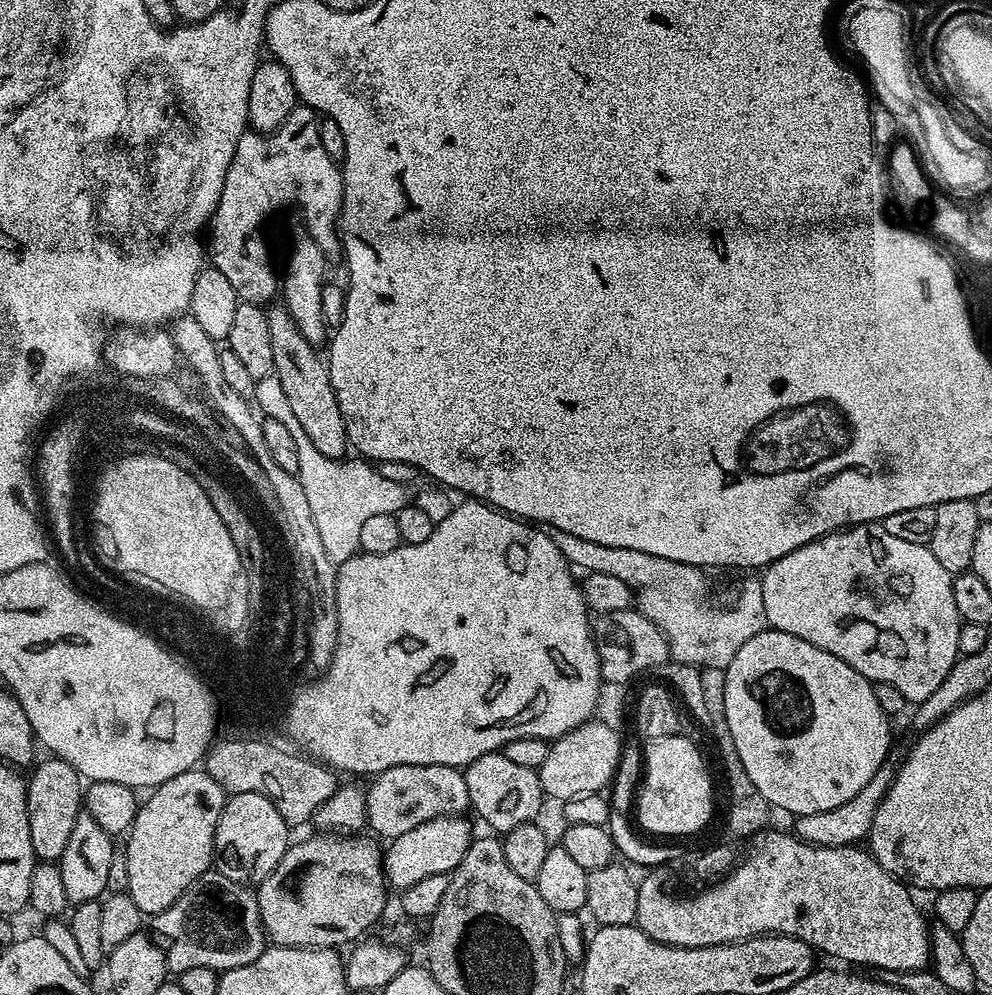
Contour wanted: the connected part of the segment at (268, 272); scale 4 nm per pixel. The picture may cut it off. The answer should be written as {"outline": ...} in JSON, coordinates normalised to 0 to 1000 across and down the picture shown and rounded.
{"outline":[[[299,107],[288,119],[288,123],[284,123],[284,127],[279,133],[265,134],[247,131],[244,139],[240,139],[240,147],[236,150],[236,159],[232,159],[232,171],[228,171],[228,183],[224,187],[224,195],[222,202],[214,215],[212,222],[212,233],[214,229],[214,238],[209,238],[208,253],[212,258],[213,268],[224,271],[224,276],[227,277],[228,283],[232,283],[232,287],[236,287],[236,295],[240,295],[240,299],[247,306],[260,306],[263,308],[269,307],[274,296],[279,296],[280,293],[280,273],[274,270],[274,253],[270,250],[270,241],[266,238],[266,224],[273,219],[277,213],[282,213],[285,209],[290,209],[293,205],[299,205],[302,208],[302,213],[306,216],[306,225],[309,236],[315,238],[315,241],[320,245],[324,252],[327,253],[328,258],[335,259],[335,257],[342,258],[345,250],[343,248],[343,239],[341,236],[341,218],[343,215],[343,204],[347,201],[347,174],[344,166],[337,160],[333,159],[333,155],[329,155],[328,149],[325,147],[325,139],[323,138],[323,126],[320,124],[320,114],[316,113],[309,107]]]}

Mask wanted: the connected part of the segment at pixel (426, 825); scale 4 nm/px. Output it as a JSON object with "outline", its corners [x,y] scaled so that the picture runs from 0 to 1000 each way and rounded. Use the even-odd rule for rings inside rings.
{"outline":[[[467,819],[443,820],[433,826],[425,826],[425,830],[417,830],[417,834],[409,834],[409,838],[394,844],[385,860],[388,885],[396,893],[399,891],[400,894],[406,894],[417,890],[417,886],[425,886],[425,882],[433,882],[433,878],[455,878],[462,866],[466,866],[478,843],[476,828],[468,823],[472,822]]]}

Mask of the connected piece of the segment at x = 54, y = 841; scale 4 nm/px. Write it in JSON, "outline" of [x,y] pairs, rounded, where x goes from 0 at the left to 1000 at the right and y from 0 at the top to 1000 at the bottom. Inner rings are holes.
{"outline":[[[41,763],[27,781],[30,846],[37,865],[56,866],[63,854],[67,854],[67,846],[75,835],[75,826],[79,826],[83,815],[83,782],[75,770],[71,770],[71,766],[47,763]]]}

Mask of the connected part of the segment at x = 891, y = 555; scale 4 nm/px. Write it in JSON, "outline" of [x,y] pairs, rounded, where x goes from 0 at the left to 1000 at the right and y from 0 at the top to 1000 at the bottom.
{"outline":[[[876,525],[873,527],[860,527],[853,531],[848,531],[846,535],[836,535],[833,539],[826,539],[821,545],[813,549],[804,549],[804,553],[796,553],[788,561],[784,561],[779,567],[775,567],[769,572],[765,580],[768,587],[769,608],[772,609],[773,630],[783,635],[800,637],[800,641],[808,641],[808,645],[817,645],[817,649],[825,649],[825,653],[833,653],[841,657],[841,661],[849,661],[853,669],[861,669],[865,677],[869,677],[880,687],[892,687],[901,689],[905,697],[909,697],[912,705],[926,706],[938,702],[942,693],[958,677],[962,665],[968,659],[966,653],[966,637],[970,626],[966,617],[966,609],[962,609],[962,589],[960,588],[961,576],[953,573],[946,566],[946,561],[942,561],[939,550],[925,545],[912,545],[899,539],[891,532],[890,526]]]}

